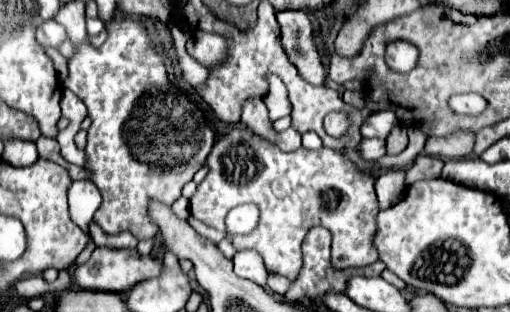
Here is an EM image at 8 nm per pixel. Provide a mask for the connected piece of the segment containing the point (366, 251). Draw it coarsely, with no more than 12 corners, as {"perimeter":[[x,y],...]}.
{"perimeter":[[238,126],[214,144],[190,214],[272,274],[298,278],[306,232],[332,268],[378,260],[376,178],[330,148],[282,152]]}

